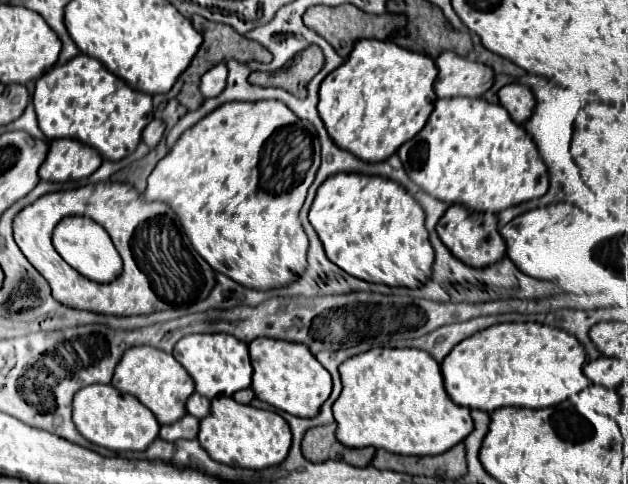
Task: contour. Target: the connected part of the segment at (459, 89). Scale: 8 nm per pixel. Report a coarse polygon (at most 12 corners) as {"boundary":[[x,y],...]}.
{"boundary":[[437,56],[437,98],[481,98],[495,82],[487,64]]}

